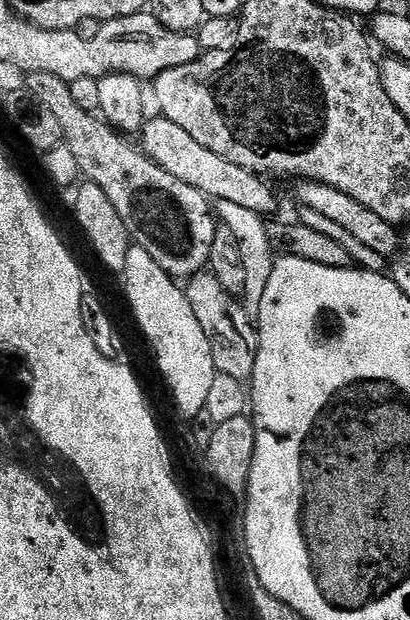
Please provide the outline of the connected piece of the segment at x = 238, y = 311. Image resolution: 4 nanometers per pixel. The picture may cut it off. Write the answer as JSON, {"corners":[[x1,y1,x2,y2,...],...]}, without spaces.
{"corners":[[210,271,190,278,186,282,185,292,189,307,193,307,193,315,197,315,197,323,201,323,205,335,209,335,216,374,224,373,234,381,250,382,253,367,257,363,259,330,253,324,252,318,247,316,237,297,227,291]]}

